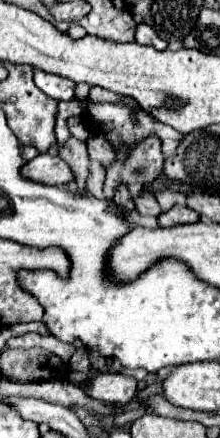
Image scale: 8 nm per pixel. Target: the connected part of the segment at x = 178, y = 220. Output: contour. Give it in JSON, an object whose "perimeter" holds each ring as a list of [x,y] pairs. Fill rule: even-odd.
{"perimeter":[[[175,205],[173,209],[169,209],[157,217],[159,227],[173,227],[173,225],[195,223],[195,221],[199,221],[199,213],[189,209],[187,205]]]}

